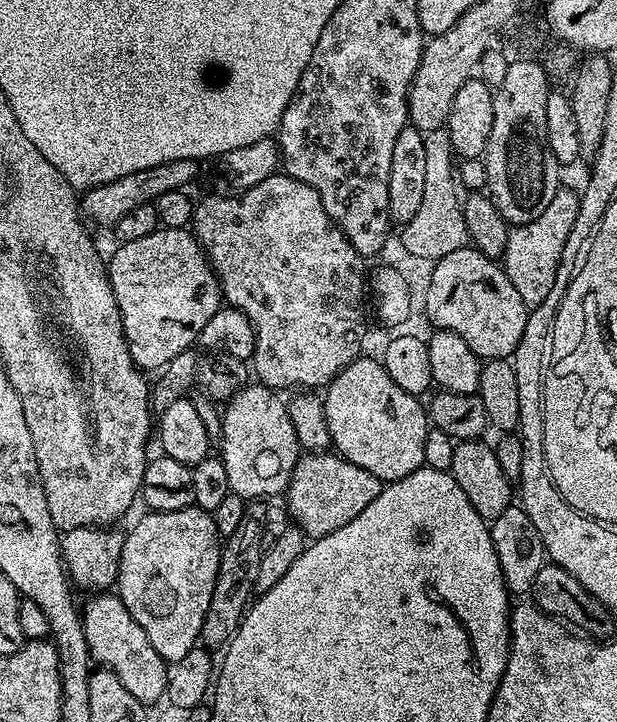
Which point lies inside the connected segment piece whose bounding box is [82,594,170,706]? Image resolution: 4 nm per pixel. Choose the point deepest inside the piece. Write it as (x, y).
(117, 642)

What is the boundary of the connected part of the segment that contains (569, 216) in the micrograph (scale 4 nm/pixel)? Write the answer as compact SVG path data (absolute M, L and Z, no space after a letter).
M561 186L556 197L530 223L516 226L508 233L508 241L502 257L504 273L514 282L514 290L522 294L522 302L531 310L543 302L554 286L554 278L558 274L558 266L562 258L562 246L566 246L566 238L574 226L574 218L578 218L580 192L571 192L568 186Z

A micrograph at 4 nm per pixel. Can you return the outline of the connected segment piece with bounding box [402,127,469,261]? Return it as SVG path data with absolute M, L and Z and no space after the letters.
M447 127L439 128L438 130L430 130L429 132L423 133L424 135L424 142L425 142L425 154L426 154L426 179L423 181L423 195L422 195L422 204L418 207L418 212L414 214L412 220L405 223L403 225L402 230L402 237L404 240L404 244L407 250L410 250L413 254L418 254L421 258L428 258L432 261L438 261L443 258L446 254L450 254L454 250L458 250L459 248L465 247L469 243L469 236L467 232L466 222L464 221L464 216L461 212L461 205L462 200L461 197L458 195L456 197L456 188L458 189L458 176L457 173L454 171L454 166L452 170L452 160L454 161L454 153L452 150L452 143L450 142L450 138L448 137L448 130Z

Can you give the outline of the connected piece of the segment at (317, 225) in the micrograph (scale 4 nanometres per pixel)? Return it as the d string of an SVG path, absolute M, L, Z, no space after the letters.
M273 174L256 186L251 186L250 189L228 195L230 196L208 196L201 204L199 201L192 213L190 228L196 241L208 255L208 260L216 271L216 277L220 279L220 291L227 307L237 308L242 314L246 314L246 318L252 324L256 335L256 350L252 353L250 361L251 371L259 383L273 390L281 390L280 388L323 390L347 364L354 362L361 355L362 334L366 327L366 320L364 320L364 308L366 312L365 257L360 256L358 250L354 250L354 246L344 237L340 227L330 218L330 214L326 214L326 206L322 206L322 198L318 190L306 186L306 182L298 182L293 176Z

